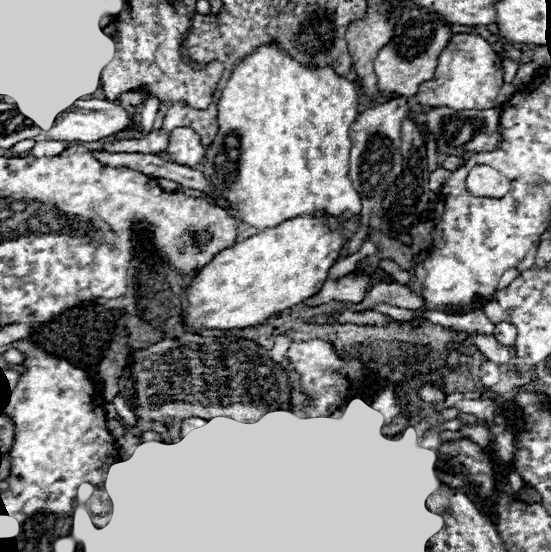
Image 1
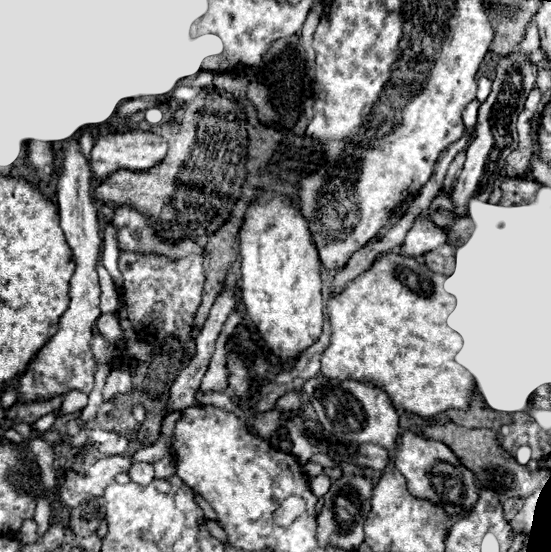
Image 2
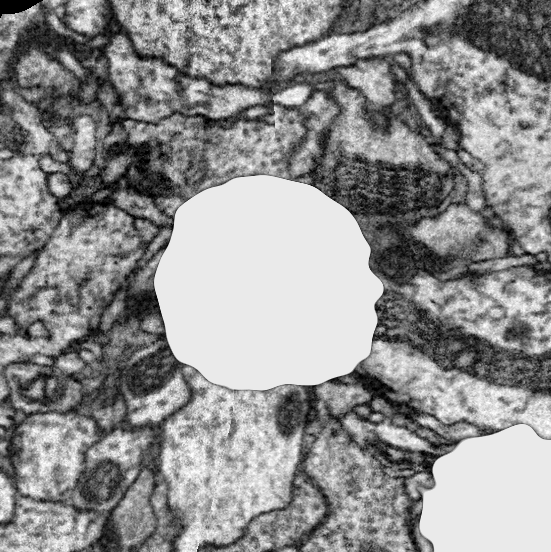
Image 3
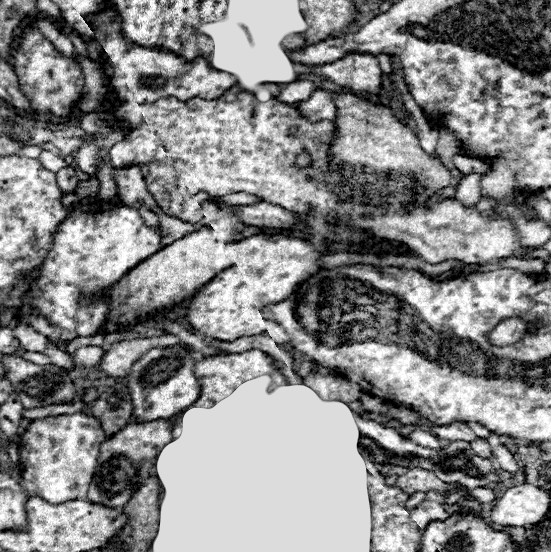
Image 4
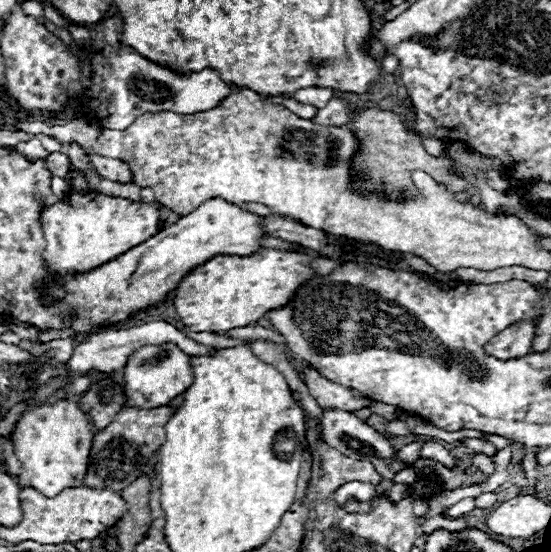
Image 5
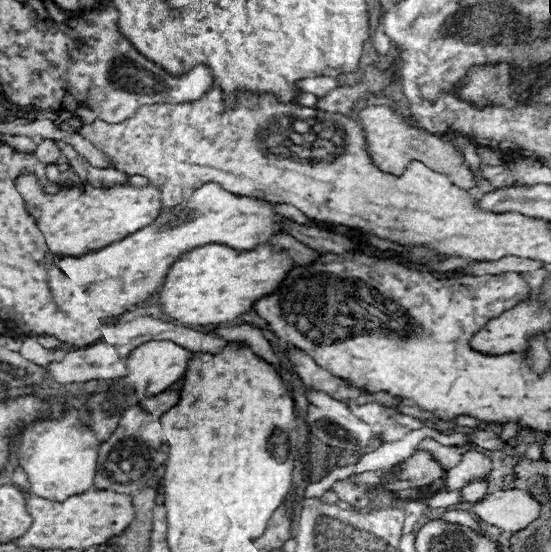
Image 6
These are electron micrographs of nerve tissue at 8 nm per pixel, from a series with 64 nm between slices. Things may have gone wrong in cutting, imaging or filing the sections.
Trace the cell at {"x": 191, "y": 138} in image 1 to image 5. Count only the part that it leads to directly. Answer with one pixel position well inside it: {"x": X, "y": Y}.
{"x": 330, "y": 395}

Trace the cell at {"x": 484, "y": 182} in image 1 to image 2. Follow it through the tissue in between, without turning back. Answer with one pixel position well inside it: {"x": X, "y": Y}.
{"x": 293, "y": 507}

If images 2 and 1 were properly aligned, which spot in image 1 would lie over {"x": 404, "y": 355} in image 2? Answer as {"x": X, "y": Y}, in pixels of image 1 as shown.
{"x": 306, "y": 128}

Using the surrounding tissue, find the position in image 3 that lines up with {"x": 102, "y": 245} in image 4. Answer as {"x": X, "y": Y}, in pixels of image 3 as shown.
{"x": 94, "y": 245}

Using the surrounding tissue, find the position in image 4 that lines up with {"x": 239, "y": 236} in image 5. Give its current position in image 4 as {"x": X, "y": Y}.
{"x": 232, "y": 226}

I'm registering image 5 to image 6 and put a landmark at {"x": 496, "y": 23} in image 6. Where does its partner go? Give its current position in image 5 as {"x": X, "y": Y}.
{"x": 501, "y": 31}

